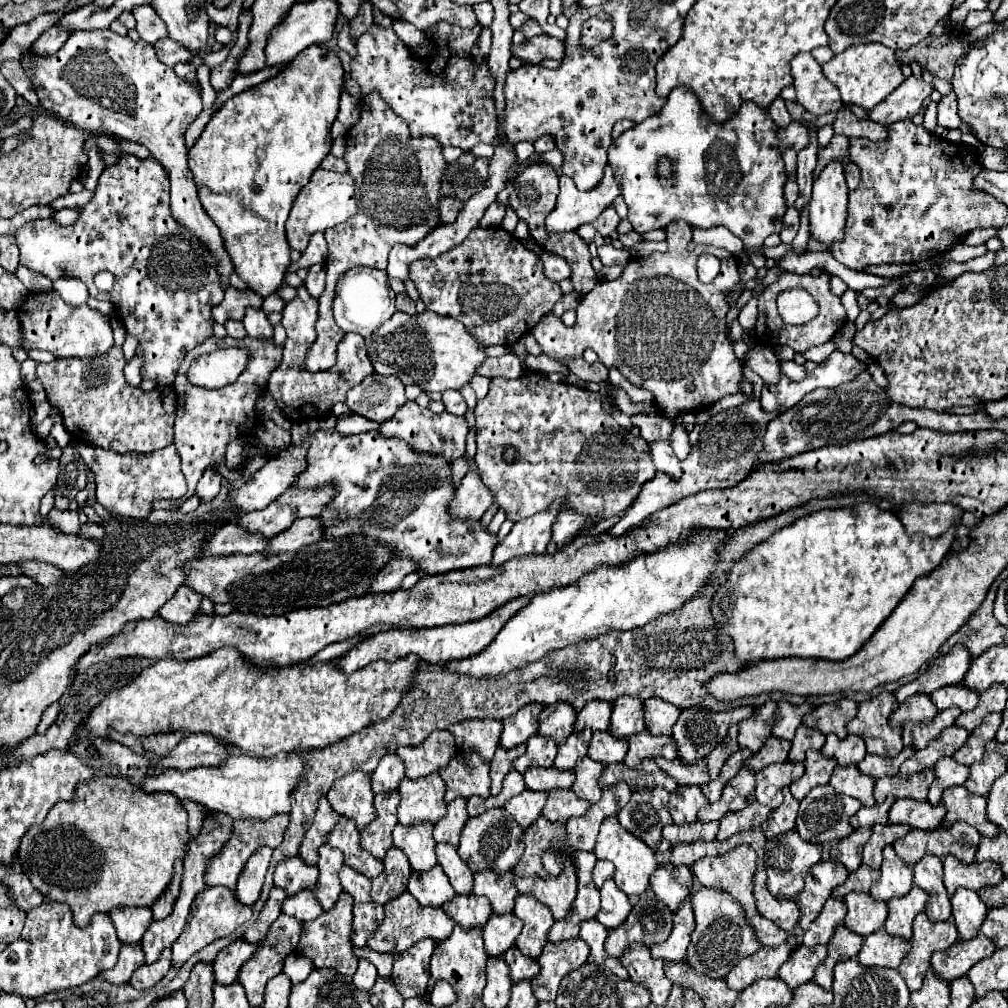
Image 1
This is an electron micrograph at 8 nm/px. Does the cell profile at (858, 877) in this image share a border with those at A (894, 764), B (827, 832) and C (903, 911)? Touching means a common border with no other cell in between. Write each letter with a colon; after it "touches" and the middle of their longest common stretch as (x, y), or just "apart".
A: apart
B: apart
C: apart

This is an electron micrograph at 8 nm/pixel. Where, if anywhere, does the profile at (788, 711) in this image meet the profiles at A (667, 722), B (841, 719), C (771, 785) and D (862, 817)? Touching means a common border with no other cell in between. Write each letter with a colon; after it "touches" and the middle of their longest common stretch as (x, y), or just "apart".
A: apart
B: touches (807, 713)
C: apart
D: apart

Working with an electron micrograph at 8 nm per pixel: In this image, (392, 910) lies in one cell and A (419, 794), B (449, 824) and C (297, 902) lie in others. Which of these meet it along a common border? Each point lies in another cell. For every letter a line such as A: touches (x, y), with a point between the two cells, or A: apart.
A: apart
B: apart
C: apart

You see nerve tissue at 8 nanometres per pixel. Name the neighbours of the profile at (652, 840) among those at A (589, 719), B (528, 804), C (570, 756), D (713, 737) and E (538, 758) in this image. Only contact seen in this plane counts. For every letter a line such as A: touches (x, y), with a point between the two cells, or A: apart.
A: apart
B: apart
C: apart
D: apart
E: apart

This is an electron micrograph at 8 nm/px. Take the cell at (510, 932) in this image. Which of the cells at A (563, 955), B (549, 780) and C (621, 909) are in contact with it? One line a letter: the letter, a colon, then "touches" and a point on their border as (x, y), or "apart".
A: apart
B: apart
C: apart

